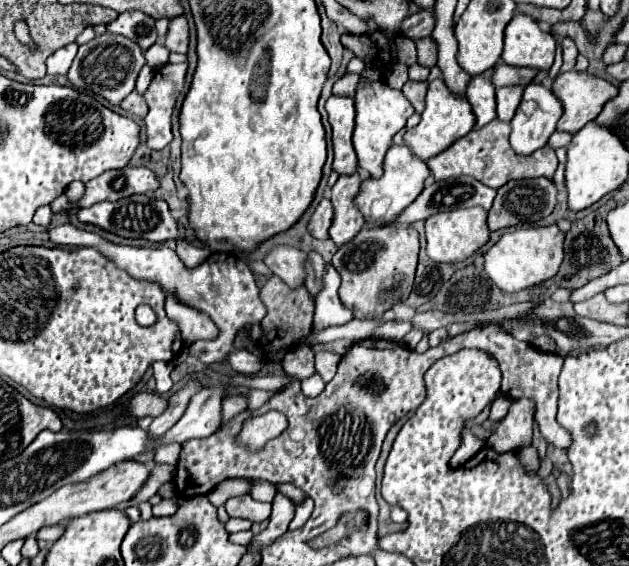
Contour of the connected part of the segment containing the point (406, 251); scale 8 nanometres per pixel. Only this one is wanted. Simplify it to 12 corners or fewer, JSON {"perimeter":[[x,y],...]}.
{"perimeter":[[362,227],[332,257],[340,301],[382,317],[410,295],[420,237]]}

